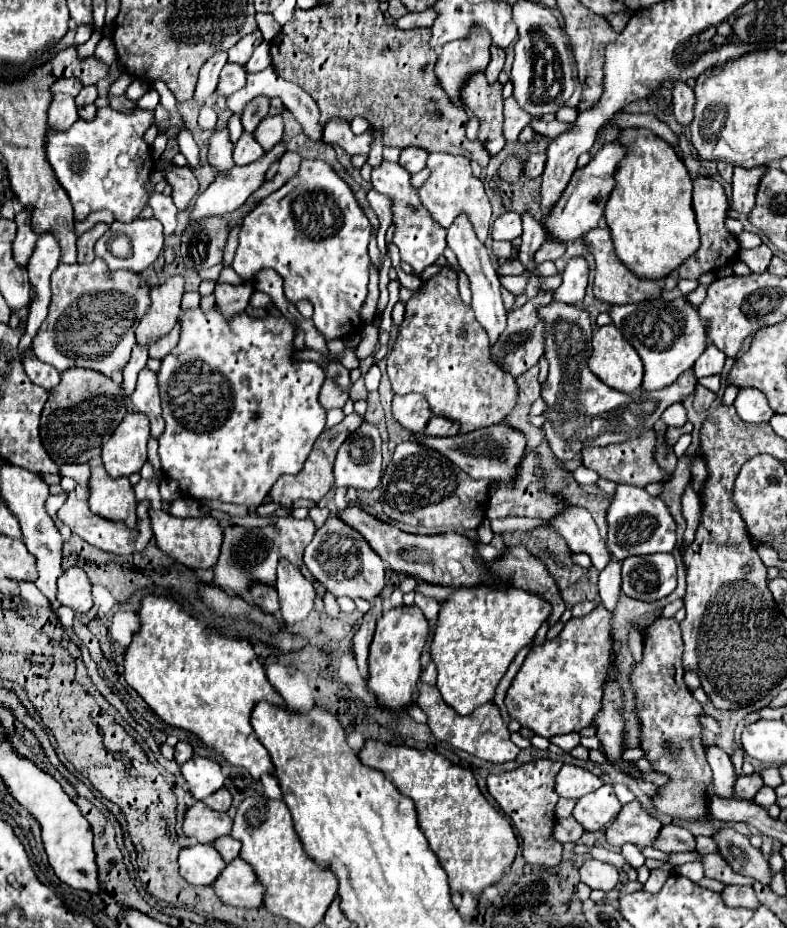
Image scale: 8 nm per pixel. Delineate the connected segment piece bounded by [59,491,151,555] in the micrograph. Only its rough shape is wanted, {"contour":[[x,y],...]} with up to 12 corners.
{"contour":[[71,491],[59,517],[87,543],[115,555],[143,551],[151,539],[149,501],[139,527],[91,513]]}

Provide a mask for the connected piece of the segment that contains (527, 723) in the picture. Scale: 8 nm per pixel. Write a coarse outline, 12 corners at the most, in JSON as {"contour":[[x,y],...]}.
{"contour":[[611,613],[531,649],[505,707],[541,737],[597,715]]}

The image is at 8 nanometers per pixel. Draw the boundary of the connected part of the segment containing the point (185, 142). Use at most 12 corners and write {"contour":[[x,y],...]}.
{"contour":[[187,127],[181,129],[181,153],[191,167],[199,165],[199,147]]}

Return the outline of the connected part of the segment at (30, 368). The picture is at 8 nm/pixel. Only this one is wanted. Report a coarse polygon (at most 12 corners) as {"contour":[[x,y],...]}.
{"contour":[[31,349],[23,357],[25,373],[43,389],[59,383],[59,371],[35,357]]}

